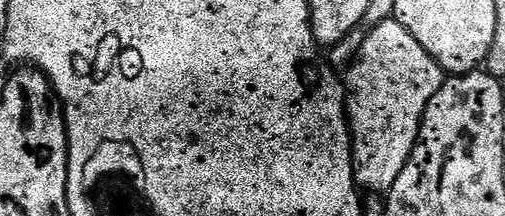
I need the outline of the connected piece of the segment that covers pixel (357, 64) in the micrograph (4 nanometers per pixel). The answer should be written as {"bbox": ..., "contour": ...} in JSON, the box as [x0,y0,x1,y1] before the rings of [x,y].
{"bbox":[344,17,446,195],"contour":[[[391,17],[385,19],[365,34],[362,47],[344,73],[345,114],[349,122],[355,179],[363,190],[370,189],[380,195],[387,194],[405,168],[420,132],[425,107],[446,78],[437,62],[403,29],[400,22]]]}

